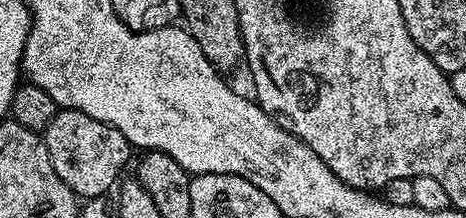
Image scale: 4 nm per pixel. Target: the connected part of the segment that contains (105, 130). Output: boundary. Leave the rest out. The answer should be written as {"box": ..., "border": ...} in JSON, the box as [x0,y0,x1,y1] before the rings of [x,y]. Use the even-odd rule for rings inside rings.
{"box":[42,110,134,201],"border":[[[57,110],[54,121],[50,121],[48,128],[42,132],[42,138],[50,153],[54,173],[58,173],[58,177],[62,177],[62,181],[66,181],[74,194],[84,201],[107,196],[108,190],[112,186],[113,190],[125,174],[124,166],[134,154],[132,144],[118,133],[118,129],[102,121],[94,121],[94,117],[86,117],[86,113],[81,111]]]}

